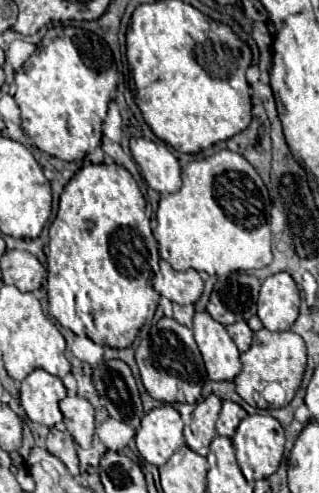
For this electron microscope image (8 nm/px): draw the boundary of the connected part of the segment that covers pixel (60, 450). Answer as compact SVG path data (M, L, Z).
M51 428L47 436L47 450L57 456L73 476L79 476L79 460L75 454L75 440L69 432L59 432L57 428Z

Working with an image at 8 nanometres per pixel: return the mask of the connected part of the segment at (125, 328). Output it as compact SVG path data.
M117 164L83 166L67 182L57 216L49 226L49 314L77 336L89 336L85 316L91 300L97 328L91 340L111 348L131 346L141 326L151 322L157 310L159 294L153 290L153 270L147 260L147 256L157 258L155 252L157 242L145 216L145 198L129 170Z

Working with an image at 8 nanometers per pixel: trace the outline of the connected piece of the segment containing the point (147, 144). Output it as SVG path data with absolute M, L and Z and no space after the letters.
M131 138L131 154L141 168L145 182L159 194L181 188L181 166L165 142Z

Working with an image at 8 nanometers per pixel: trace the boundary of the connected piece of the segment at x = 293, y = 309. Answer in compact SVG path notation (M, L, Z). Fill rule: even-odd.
M279 272L265 278L261 284L257 316L267 330L289 330L299 316L299 304L301 294L295 280L289 274Z

